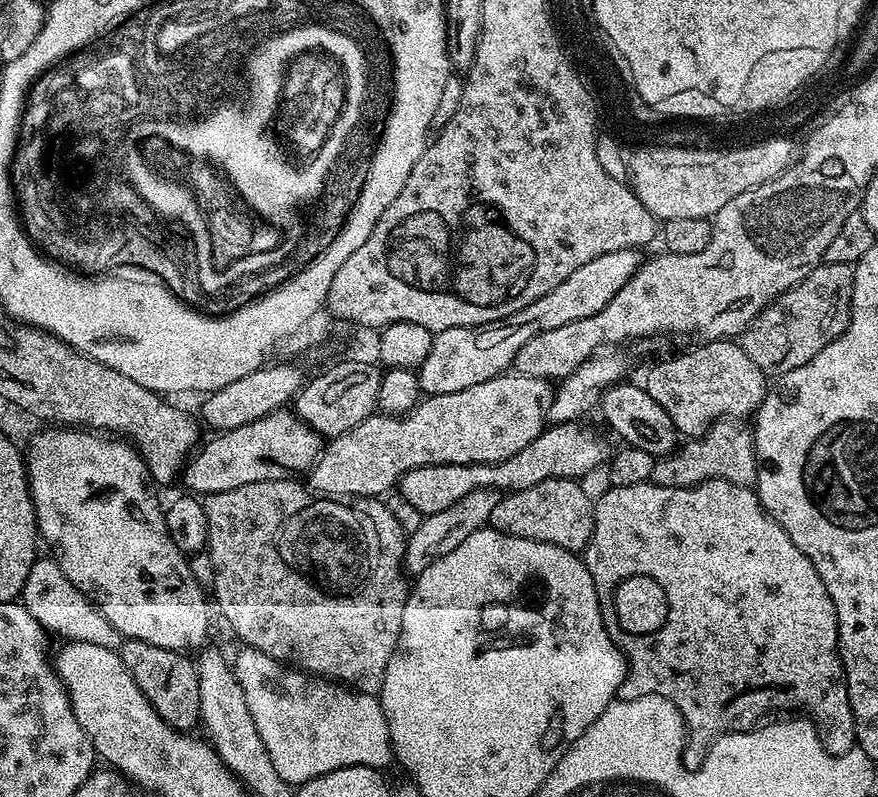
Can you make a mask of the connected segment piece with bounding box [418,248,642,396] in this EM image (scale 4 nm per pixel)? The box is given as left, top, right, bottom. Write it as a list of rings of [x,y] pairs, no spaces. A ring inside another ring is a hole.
[[[634,248],[602,254],[602,258],[586,262],[586,266],[578,266],[578,270],[574,270],[566,282],[558,282],[550,294],[542,294],[542,298],[530,302],[530,306],[510,314],[505,320],[479,324],[477,328],[451,328],[435,333],[430,354],[426,354],[418,369],[421,389],[429,396],[454,394],[466,390],[466,386],[478,386],[478,382],[507,373],[518,350],[538,334],[598,314],[598,310],[602,310],[638,271],[642,263],[640,255]]]

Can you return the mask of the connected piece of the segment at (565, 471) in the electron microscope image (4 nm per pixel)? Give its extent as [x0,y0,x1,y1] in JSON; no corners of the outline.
[398,422,609,517]

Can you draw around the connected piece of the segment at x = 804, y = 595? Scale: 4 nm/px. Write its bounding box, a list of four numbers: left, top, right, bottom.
[582,478,857,772]

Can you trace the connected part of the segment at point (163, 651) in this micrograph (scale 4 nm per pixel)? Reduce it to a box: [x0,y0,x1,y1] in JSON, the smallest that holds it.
[119,639,200,733]

